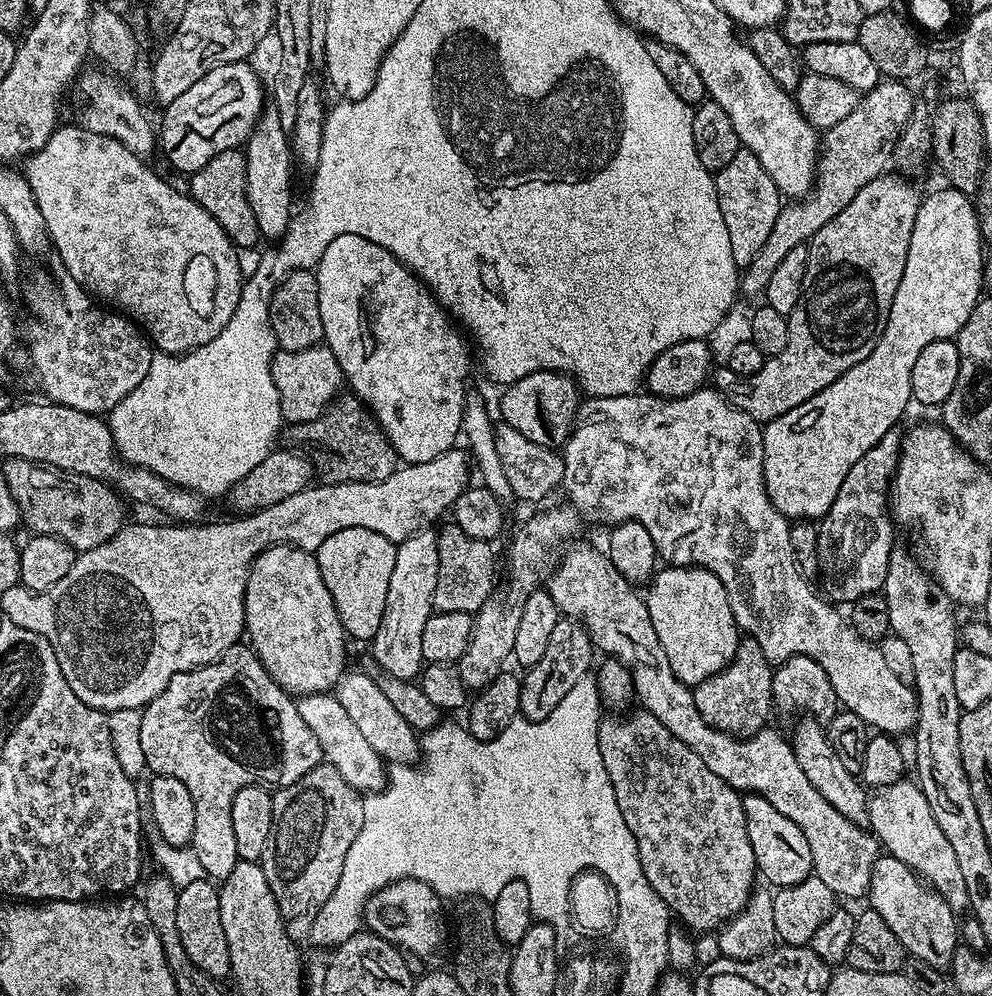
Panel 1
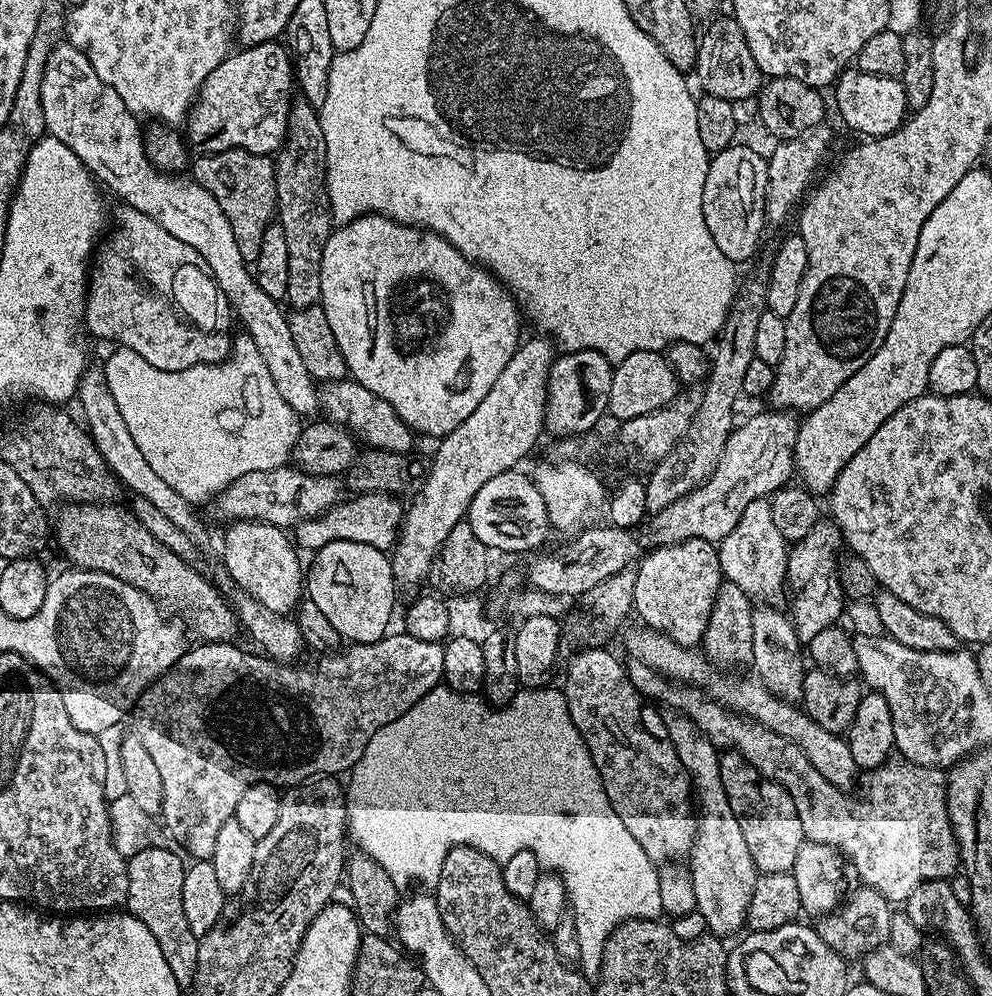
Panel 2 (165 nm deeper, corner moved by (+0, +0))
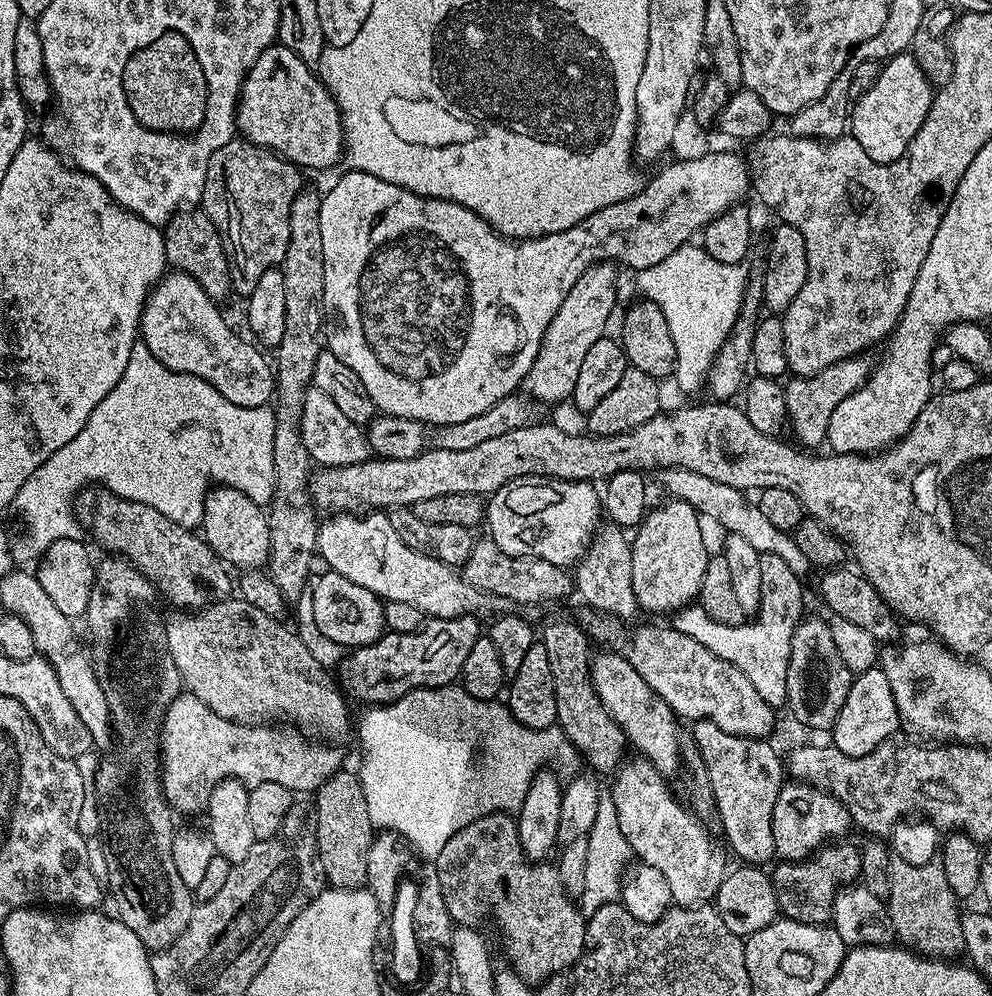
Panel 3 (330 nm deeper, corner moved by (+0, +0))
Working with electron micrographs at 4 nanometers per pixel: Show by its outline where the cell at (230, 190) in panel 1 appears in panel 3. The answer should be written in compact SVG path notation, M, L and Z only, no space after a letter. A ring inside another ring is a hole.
M233 138L226 142L226 146L214 150L206 166L206 182L200 204L224 240L224 249L232 269L232 292L240 295L240 298L250 295L254 286L258 286L258 278L262 278L266 270L283 265L286 246L290 246L290 206L294 206L294 198L306 184L306 180L300 176L303 176L301 169L295 164L284 160L277 152L243 138Z

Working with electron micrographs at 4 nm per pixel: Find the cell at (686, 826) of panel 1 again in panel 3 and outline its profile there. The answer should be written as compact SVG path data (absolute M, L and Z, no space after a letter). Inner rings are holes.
M575 619L548 620L544 624L542 642L550 658L550 674L554 674L554 694L558 702L556 724L564 733L565 740L588 759L589 764L600 772L615 773L626 753L626 737L618 722L602 706L592 685L592 662L588 644L590 637Z

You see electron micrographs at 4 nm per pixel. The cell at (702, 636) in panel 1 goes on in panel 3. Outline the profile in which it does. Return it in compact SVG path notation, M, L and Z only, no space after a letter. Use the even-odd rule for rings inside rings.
M671 498L665 499L665 501L665 504L660 504L657 508L655 505L655 507L645 515L643 522L639 528L635 529L634 535L630 540L632 546L632 569L634 570L634 598L636 599L637 605L639 605L643 611L645 608L648 612L668 612L667 614L675 614L679 612L681 608L689 607L689 605L699 597L700 587L702 586L702 574L706 574L706 562L710 555L710 549L708 549L707 542L704 541L704 528L700 525L700 523L702 523L702 517L699 512L694 510L694 506L690 506L681 500L673 500Z

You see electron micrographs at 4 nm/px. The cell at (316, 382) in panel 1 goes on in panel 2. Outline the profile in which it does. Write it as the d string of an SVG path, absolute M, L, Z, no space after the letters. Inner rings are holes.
M345 378L327 381L319 389L318 404L322 412L324 408L323 415L327 419L334 421L335 424L341 424L357 437L363 438L364 436L368 448L381 448L387 452L411 453L412 439L414 439L412 428L406 426L406 422L402 422L402 418L398 418L394 406L390 406L390 402L386 402L386 398L378 398L378 394L366 390L366 386L362 386L356 380Z

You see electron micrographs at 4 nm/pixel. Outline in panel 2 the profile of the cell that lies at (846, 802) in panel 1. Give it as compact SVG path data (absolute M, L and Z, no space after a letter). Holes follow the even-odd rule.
M771 604L753 607L750 626L754 629L754 639L750 642L750 668L756 679L761 680L766 690L770 690L779 700L800 702L804 698L806 656L802 651L802 642L796 637L796 628L789 613L779 612L780 610Z

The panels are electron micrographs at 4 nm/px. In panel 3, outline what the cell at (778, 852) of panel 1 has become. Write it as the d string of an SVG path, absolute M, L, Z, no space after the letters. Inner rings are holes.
M698 720L691 725L690 728L690 740L691 743L696 745L697 750L700 752L700 757L702 758L704 765L706 766L706 774L708 775L708 783L712 785L712 801L714 803L715 815L720 815L720 824L724 827L724 836L728 839L727 847L730 849L732 847L731 855L737 856L737 861L743 862L748 866L764 866L767 865L768 859L773 859L776 856L776 851L774 850L774 802L778 802L778 794L782 790L782 786L786 783L786 764L774 749L768 745L769 741L764 738L757 738L754 736L739 736L738 734L730 734L730 730L722 730L722 726L714 726L714 722L709 720Z

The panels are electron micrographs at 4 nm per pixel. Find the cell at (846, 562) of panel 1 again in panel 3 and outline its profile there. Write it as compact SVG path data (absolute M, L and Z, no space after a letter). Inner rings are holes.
M777 554L761 555L762 562L762 598L754 618L743 624L719 624L699 606L681 608L671 617L670 627L702 642L706 650L718 654L730 666L742 670L754 690L758 690L762 700L777 710L788 703L786 698L786 670L790 666L790 650L794 630L799 626L804 612L804 588L801 577L796 576ZM804 612L804 613L803 613ZM752 620L752 621L751 621Z

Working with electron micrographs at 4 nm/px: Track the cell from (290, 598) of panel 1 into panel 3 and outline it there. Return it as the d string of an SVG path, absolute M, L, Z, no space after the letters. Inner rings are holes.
M213 487L204 495L204 541L220 555L225 564L236 570L260 570L267 565L270 554L270 526L265 509L250 502L242 490Z

